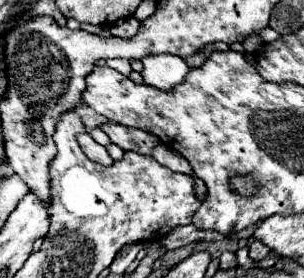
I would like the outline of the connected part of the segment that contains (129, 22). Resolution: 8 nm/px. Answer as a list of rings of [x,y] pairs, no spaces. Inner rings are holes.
[[[129,17],[129,19],[123,19],[119,23],[113,23],[109,27],[111,35],[115,37],[133,37],[137,31],[139,31],[139,21],[135,17]]]

